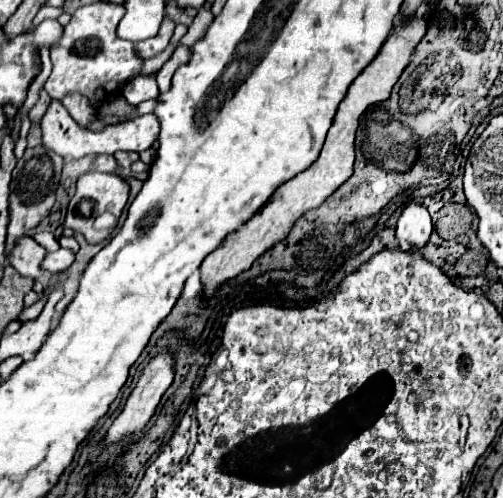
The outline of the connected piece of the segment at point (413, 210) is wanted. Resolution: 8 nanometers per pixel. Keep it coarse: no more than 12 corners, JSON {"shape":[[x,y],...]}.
{"shape":[[406,204],[396,238],[422,248],[432,234],[428,210]]}

